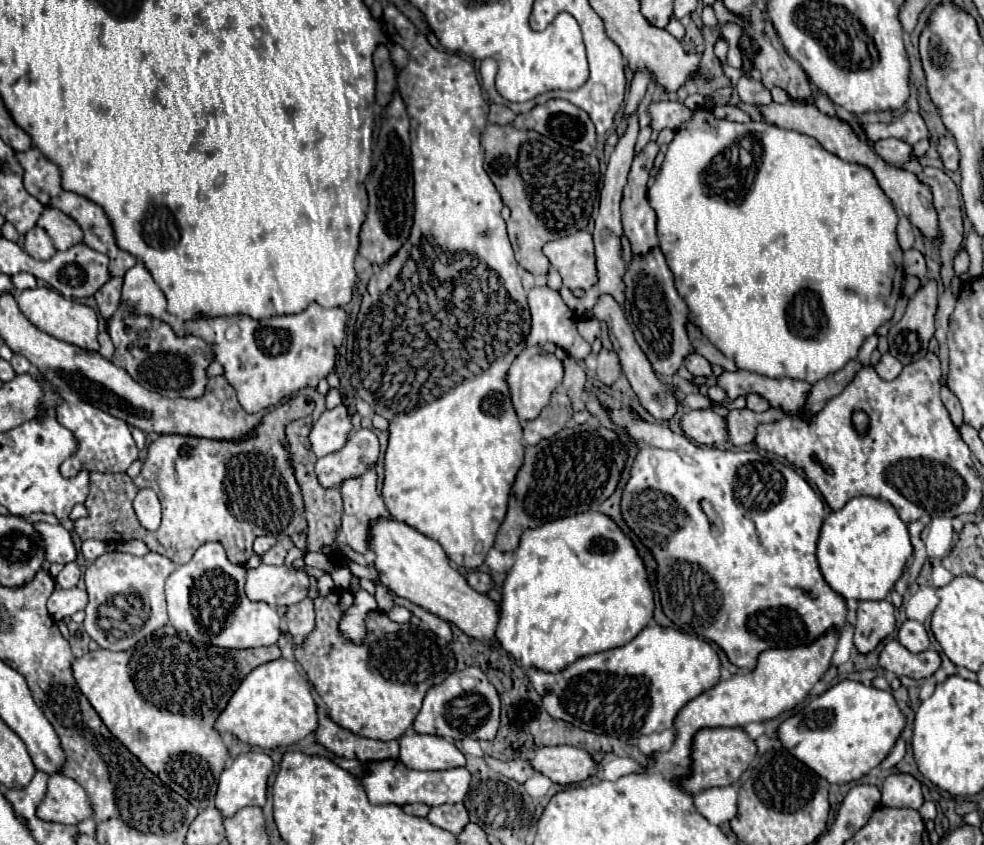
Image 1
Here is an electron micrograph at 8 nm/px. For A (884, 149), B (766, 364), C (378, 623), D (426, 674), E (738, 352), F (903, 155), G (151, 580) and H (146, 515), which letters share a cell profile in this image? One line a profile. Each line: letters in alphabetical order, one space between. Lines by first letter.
A F
B E
C D
G
H

